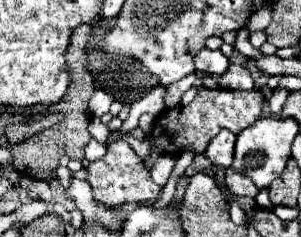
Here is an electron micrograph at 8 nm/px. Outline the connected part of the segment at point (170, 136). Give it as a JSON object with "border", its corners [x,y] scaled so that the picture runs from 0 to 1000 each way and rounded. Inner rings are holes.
{"border":[[[661,376],[654,409],[621,451],[581,451],[535,477],[515,511],[515,544],[502,570],[508,646],[482,671],[482,705],[508,705],[522,662],[581,654],[595,662],[615,629],[648,629],[654,646],[681,646],[701,578],[714,578],[734,544],[761,544],[767,561],[794,561],[814,536],[834,536],[874,460],[874,392],[867,384],[761,384],[761,376]]]}

